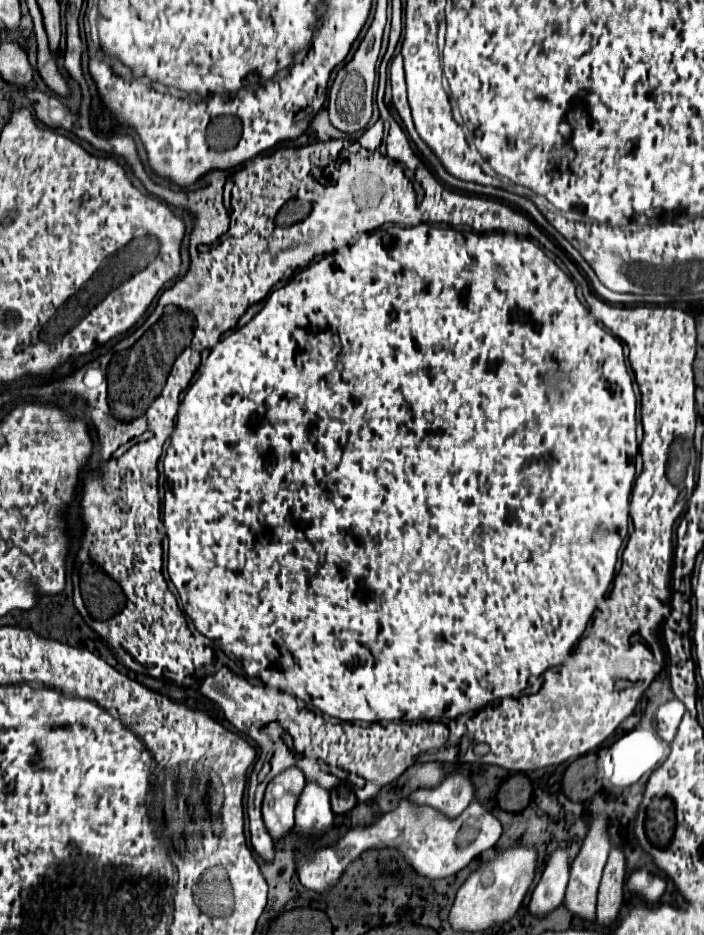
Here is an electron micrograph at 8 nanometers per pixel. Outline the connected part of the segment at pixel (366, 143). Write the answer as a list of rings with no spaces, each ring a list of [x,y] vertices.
[[[373,125],[371,129],[363,132],[358,142],[369,151],[376,150],[382,143],[384,135],[384,125]]]

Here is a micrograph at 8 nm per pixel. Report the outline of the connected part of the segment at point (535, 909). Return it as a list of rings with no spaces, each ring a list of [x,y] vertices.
[[[557,848],[547,862],[539,884],[535,886],[529,902],[529,910],[537,916],[545,916],[563,902],[569,880],[569,856],[565,848]]]

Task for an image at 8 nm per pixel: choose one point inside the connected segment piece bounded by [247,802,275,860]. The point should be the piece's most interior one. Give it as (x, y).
(260, 838)

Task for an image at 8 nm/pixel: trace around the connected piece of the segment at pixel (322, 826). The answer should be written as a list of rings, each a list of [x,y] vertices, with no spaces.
[[[307,780],[299,802],[295,806],[297,832],[307,836],[319,836],[333,824],[333,810],[329,804],[329,792],[315,780]]]

